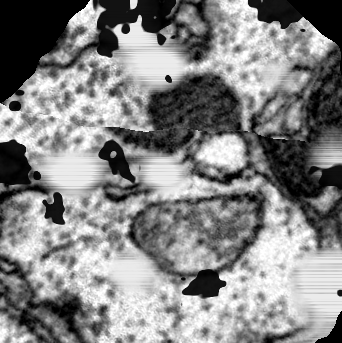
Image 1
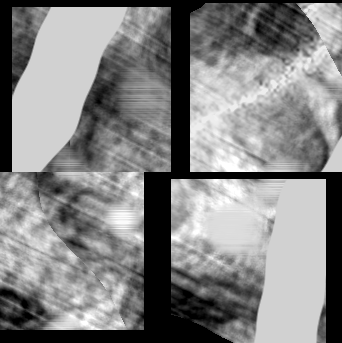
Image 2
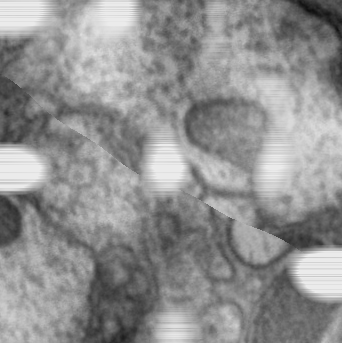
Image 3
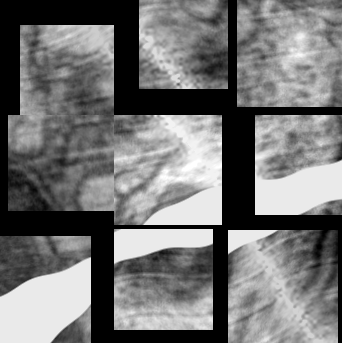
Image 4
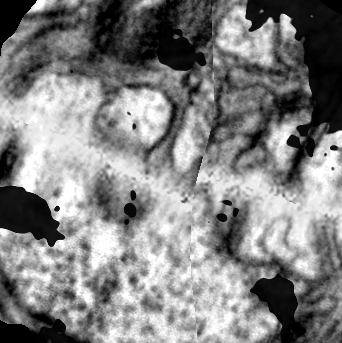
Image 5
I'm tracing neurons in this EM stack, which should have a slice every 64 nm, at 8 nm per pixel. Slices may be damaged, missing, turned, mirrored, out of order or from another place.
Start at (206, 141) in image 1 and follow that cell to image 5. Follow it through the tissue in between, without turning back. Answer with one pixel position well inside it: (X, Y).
(139, 116)

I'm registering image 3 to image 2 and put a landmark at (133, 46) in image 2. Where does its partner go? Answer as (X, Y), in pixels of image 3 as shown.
(169, 281)

